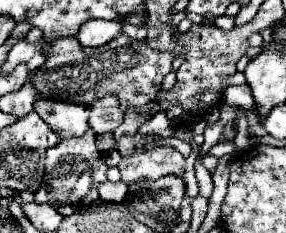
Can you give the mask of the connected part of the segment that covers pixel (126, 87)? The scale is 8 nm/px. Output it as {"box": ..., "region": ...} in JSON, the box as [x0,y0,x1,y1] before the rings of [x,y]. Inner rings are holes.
{"box":[30,34,172,108],"region":[[[126,34],[100,48],[84,48],[74,36],[68,36],[50,44],[46,64],[32,74],[30,82],[38,94],[68,104],[90,104],[106,94],[116,94],[120,108],[140,108],[156,98],[164,76],[172,70],[172,58],[172,52],[156,52],[146,42],[132,40]]]}

